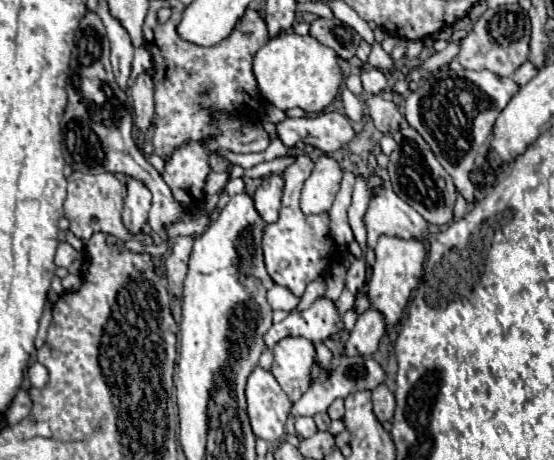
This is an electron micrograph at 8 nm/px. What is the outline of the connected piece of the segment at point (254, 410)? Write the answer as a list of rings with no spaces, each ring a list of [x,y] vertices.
[[[262,368],[252,370],[246,384],[246,400],[254,436],[266,442],[282,440],[292,402],[282,392],[272,372]]]

